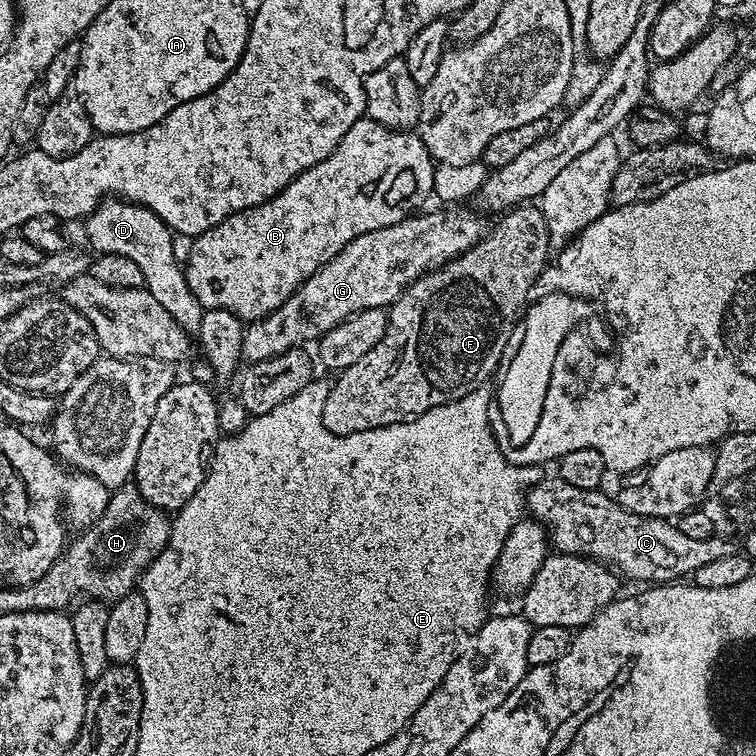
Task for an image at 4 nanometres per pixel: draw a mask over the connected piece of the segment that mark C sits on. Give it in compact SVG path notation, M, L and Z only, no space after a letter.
M551 476L530 490L524 499L526 510L535 515L543 514L552 526L554 546L557 551L570 554L590 555L592 558L604 560L607 564L623 574L640 582L654 582L653 584L668 584L686 574L691 575L709 561L720 556L730 556L736 553L734 547L729 547L721 540L718 534L706 539L690 538L681 534L671 519L662 516L644 515L630 509L627 503L618 502L617 498L608 492L603 492L603 487L575 488L566 486L565 482Z

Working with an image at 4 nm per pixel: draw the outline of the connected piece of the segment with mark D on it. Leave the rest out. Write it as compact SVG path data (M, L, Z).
M108 198L101 201L99 207L85 219L84 224L86 238L95 253L129 258L130 262L137 264L141 268L145 288L170 312L173 323L182 332L184 330L192 336L199 333L206 312L194 299L185 280L183 267L174 256L174 234L161 219L140 204Z

